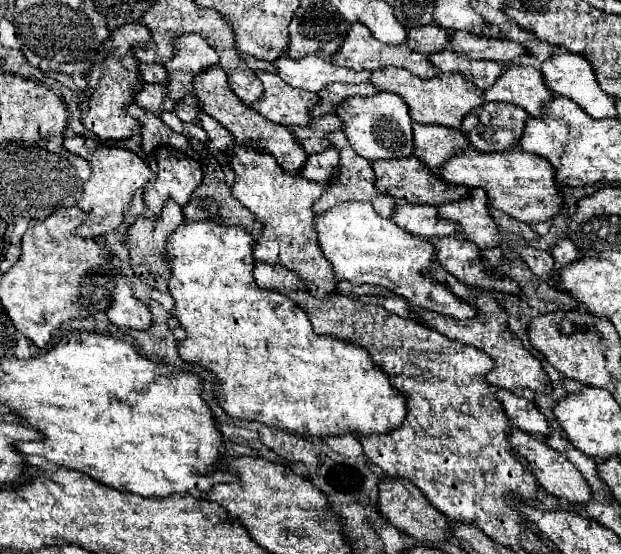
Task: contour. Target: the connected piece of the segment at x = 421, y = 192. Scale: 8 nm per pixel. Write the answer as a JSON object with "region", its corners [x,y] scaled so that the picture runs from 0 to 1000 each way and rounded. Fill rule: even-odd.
{"region":[[[670,282],[657,285],[634,285],[634,289],[602,289],[596,292],[602,318],[605,318],[605,339],[631,357],[660,365],[660,368],[692,368],[692,372],[709,372],[718,365],[734,365],[754,350],[750,336],[731,336],[731,332],[715,332],[705,318],[699,318]]]}

